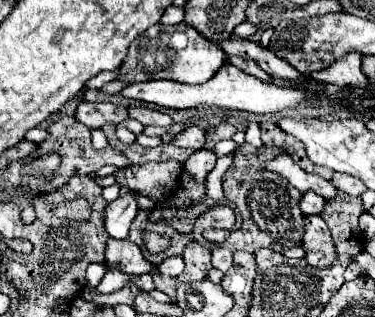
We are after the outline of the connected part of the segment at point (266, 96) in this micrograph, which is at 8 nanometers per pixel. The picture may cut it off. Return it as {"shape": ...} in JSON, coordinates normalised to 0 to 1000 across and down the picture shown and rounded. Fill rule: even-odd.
{"shape":[[[597,199],[576,237],[539,268],[491,268],[459,256],[395,256],[373,268],[336,268],[315,300],[384,319],[416,338],[453,344],[539,344],[539,338],[581,338],[581,344],[624,344],[656,356],[741,356],[752,344],[784,344],[800,319],[811,319],[811,287],[779,274],[741,274],[731,262],[699,262],[688,243],[672,243],[613,199]]]}

